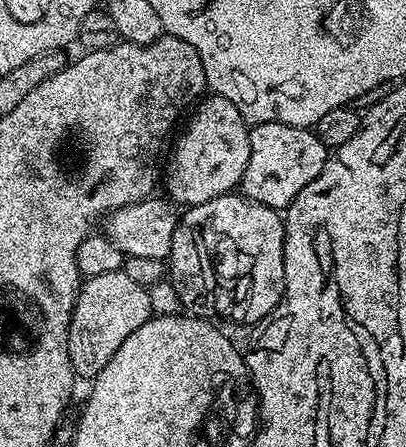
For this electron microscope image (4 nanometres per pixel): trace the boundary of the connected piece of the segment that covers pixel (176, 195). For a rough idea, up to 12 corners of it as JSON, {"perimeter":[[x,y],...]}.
{"perimeter":[[232,100],[193,107],[164,166],[187,208],[237,191],[251,131]]}

